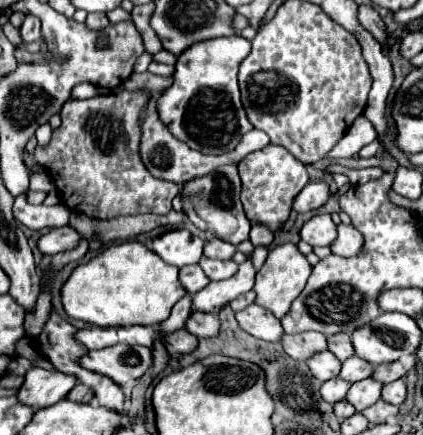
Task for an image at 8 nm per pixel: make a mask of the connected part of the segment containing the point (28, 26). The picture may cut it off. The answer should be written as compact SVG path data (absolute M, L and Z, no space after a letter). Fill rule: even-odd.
M25 16L25 22L21 24L19 32L21 32L23 42L29 44L29 42L41 38L41 24L39 24L39 20L35 16Z

